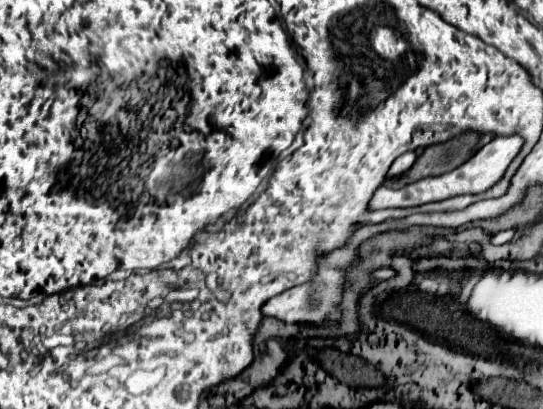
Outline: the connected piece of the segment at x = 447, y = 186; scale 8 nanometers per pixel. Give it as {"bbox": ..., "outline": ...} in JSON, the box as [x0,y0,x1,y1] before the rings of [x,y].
{"bbox":[368,135,524,209],"outline":[[[506,135],[506,137],[494,137],[488,145],[484,145],[474,157],[470,157],[464,165],[460,165],[458,169],[438,175],[438,177],[426,177],[420,179],[412,185],[406,185],[402,189],[390,189],[388,185],[380,185],[380,189],[376,189],[376,193],[372,195],[368,209],[386,209],[386,207],[418,207],[424,203],[434,203],[434,201],[444,201],[456,195],[476,195],[476,193],[484,193],[490,187],[494,187],[502,177],[504,171],[508,169],[508,165],[512,163],[512,159],[518,155],[518,151],[522,149],[524,139],[520,135]]]}

